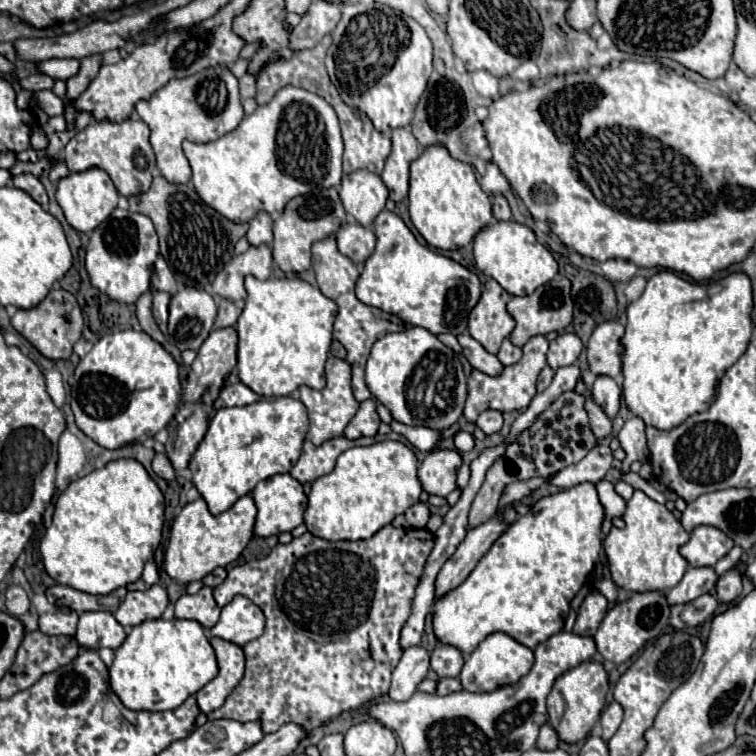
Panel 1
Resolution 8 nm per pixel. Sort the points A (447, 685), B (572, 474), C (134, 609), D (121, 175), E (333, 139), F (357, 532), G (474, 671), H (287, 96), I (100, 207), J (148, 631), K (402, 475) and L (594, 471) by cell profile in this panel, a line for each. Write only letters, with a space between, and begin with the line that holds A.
A
B L
C
D
E H
F K
G
I
J

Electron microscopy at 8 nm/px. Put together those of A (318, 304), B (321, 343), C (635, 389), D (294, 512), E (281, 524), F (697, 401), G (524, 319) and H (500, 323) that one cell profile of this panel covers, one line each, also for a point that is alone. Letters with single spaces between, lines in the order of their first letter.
A B
C F
D E
G
H

